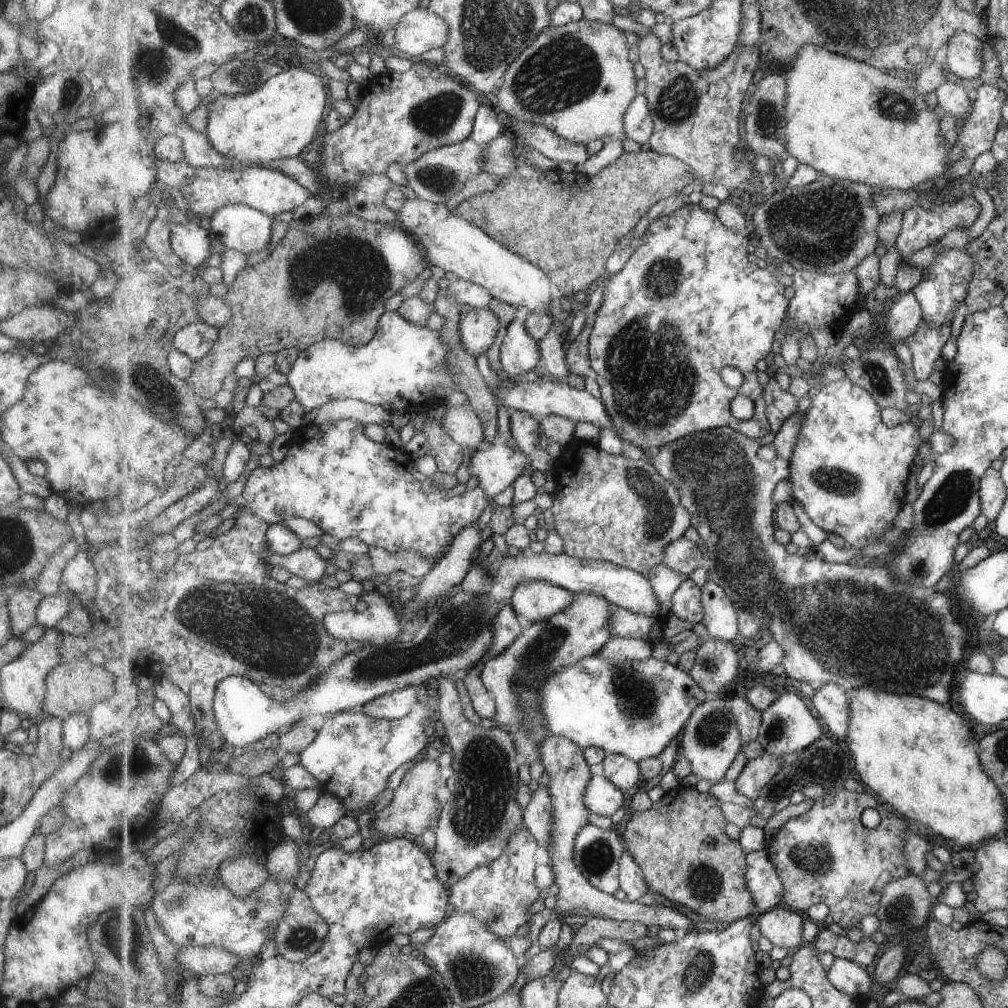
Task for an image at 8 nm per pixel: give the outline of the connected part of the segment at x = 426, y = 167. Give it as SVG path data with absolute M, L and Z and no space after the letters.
M469 138L464 141L436 148L423 154L419 160L411 162L409 166L404 166L404 172L407 178L407 185L411 188L420 199L431 201L435 204L445 204L467 182L473 175L477 175L483 170L483 158L487 152L489 144L479 144Z

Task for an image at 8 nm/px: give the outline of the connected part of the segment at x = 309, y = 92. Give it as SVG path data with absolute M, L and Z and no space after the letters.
M290 63L285 67L285 72L270 78L261 88L249 94L220 95L211 101L207 108L209 112L206 133L212 147L225 157L259 165L301 155L303 150L318 138L321 122L325 118L327 100L331 99L327 85L323 84L325 80L319 77L316 68L313 73L311 70L310 65Z

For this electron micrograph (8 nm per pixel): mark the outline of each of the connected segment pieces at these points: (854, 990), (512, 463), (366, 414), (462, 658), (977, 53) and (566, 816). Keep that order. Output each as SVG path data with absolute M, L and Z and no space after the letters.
M836 958L828 970L831 984L849 996L874 998L875 982L860 964Z
M498 441L474 452L468 469L470 476L477 478L478 486L490 498L495 498L499 492L513 485L523 472L534 470L534 466L523 449L517 450Z
M357 399L332 400L311 412L305 410L305 425L319 425L343 419L351 419L361 424L380 424L391 426L391 412L382 406L372 405Z
M461 590L456 595L448 596L439 608L433 608L424 616L420 629L410 641L368 642L343 658L343 662L327 668L327 672L319 672L319 678L311 680L311 686L301 690L297 698L289 702L271 700L271 696L263 694L257 684L243 675L227 677L218 684L214 702L215 718L223 742L236 751L247 750L256 747L265 736L309 716L353 711L357 706L396 690L419 688L430 678L467 674L487 656L493 644L491 624L505 605L500 601L489 606L488 593Z
M957 32L949 40L945 64L955 76L975 80L983 72L983 40L968 32Z
M555 736L543 740L543 744L539 746L539 754L541 754L544 772L550 778L547 787L553 798L553 808L555 808L555 820L553 820L553 828L551 828L551 850L549 850L548 856L553 870L555 870L555 883L558 887L556 914L564 920L599 917L617 920L617 922L635 920L635 922L642 922L647 926L658 926L659 929L695 930L695 926L691 924L689 918L675 908L667 906L667 903L649 906L639 902L629 902L626 898L618 900L612 894L603 892L595 886L593 881L577 868L574 859L575 842L581 830L589 824L589 816L591 816L591 811L583 802L583 796L585 796L592 778L591 770L589 770L590 764L584 755L584 749L565 736Z

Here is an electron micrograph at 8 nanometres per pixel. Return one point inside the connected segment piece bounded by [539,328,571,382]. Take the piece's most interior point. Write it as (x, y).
(554, 358)

